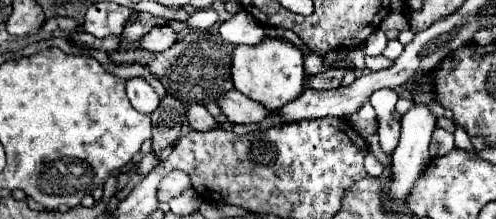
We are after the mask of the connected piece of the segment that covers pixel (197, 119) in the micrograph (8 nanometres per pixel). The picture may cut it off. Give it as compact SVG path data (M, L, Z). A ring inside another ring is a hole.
M190 104L186 108L186 120L188 124L198 130L198 132L206 132L206 130L212 130L216 128L216 120L214 116L202 106L202 104Z

